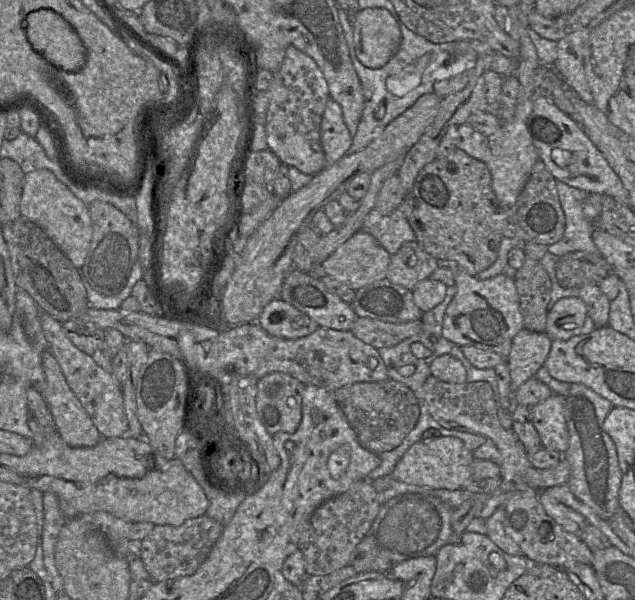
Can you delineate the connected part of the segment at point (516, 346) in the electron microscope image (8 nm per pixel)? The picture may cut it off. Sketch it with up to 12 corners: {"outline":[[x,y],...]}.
{"outline":[[521,329],[505,362],[511,409],[517,389],[534,377],[549,354],[545,332]]}

